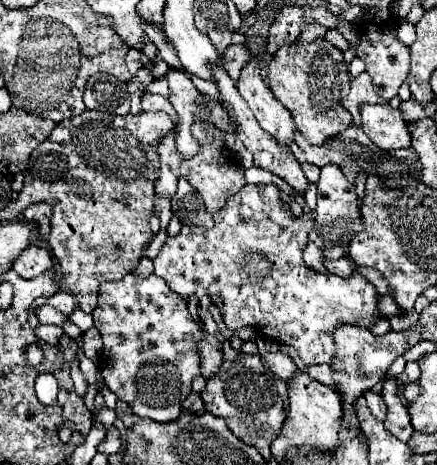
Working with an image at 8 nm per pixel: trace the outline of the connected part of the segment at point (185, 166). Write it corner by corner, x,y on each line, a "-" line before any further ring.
146,93
146,95
142,95
142,111
166,111
166,113
174,119
174,123
176,123
176,129
174,129
168,137
165,137
164,141
158,146
162,167
160,167
160,179
156,181
156,195
158,195
158,193
166,193
166,195
170,195
170,199
172,199
174,193
176,193
176,183
178,183
178,179
184,177
184,179
190,181
190,185
192,185
194,189
198,189
198,191
202,193
204,203
206,203
206,209
208,209
210,213
214,213
214,211
218,211
218,209
226,203
228,195
236,193
236,189
242,189
242,187
246,185
244,167
242,167
234,157
230,157
230,155
226,153
222,131
216,131
214,137
204,137
200,123
196,123
196,125
194,125
194,133
196,133
198,141
202,143
202,153
198,153
198,155
192,157
190,161
182,161
182,157
176,153
175,143
176,133
179,131
178,115
176,115
176,111
172,109
170,101
168,101
166,97
162,97
162,95
148,95
148,93

